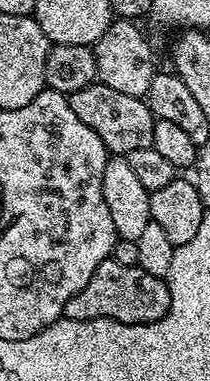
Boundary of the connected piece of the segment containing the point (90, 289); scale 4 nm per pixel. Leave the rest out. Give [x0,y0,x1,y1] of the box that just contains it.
[64,257,173,326]

